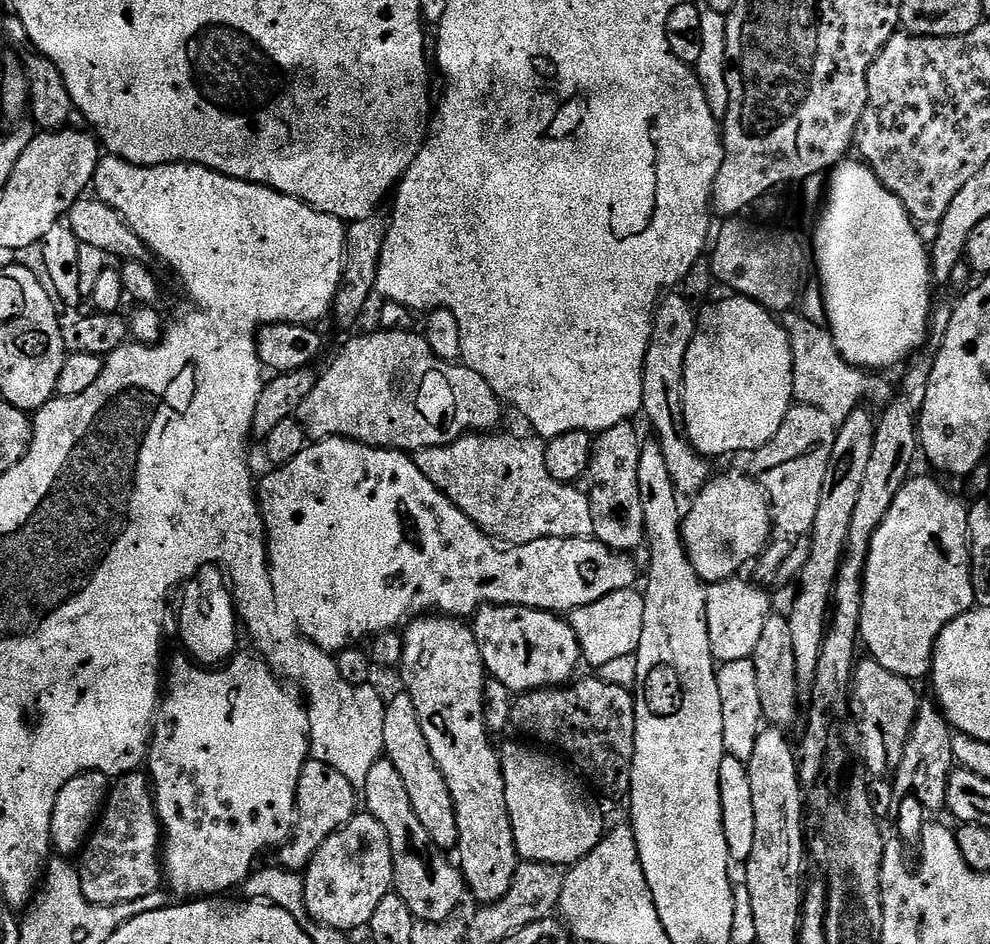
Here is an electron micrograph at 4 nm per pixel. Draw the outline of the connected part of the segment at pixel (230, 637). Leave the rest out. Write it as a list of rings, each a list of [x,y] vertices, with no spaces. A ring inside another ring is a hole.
[[[204,564],[190,583],[178,610],[178,636],[193,661],[202,666],[214,666],[229,659],[237,649],[236,630],[238,618],[230,614],[228,596],[222,590],[222,581],[226,576],[216,564]]]

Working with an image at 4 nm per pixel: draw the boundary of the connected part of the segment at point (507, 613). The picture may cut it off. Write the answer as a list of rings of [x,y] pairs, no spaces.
[[[493,604],[479,609],[472,622],[470,631],[476,637],[483,671],[487,675],[489,672],[502,687],[509,688],[512,694],[523,694],[538,688],[563,685],[569,681],[567,679],[576,668],[576,656],[578,660],[576,635],[569,623],[559,615],[542,612],[538,608],[519,608],[513,604]]]

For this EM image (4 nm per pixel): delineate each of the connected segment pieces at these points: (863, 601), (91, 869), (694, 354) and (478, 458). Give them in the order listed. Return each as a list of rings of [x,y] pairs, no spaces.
[[[916,476],[908,480],[900,489],[898,487],[891,493],[890,503],[887,505],[884,517],[871,533],[872,541],[868,544],[868,557],[864,560],[864,592],[859,593],[859,643],[868,647],[867,655],[880,663],[883,668],[890,670],[890,674],[898,674],[906,680],[919,681],[919,676],[927,677],[932,666],[932,654],[934,651],[934,630],[963,616],[973,607],[972,578],[969,565],[966,563],[966,532],[962,527],[962,508],[960,504],[939,484],[928,476]]]
[[[140,770],[128,772],[120,781],[108,789],[108,799],[99,813],[98,819],[79,853],[78,871],[82,894],[92,904],[132,904],[144,900],[159,884],[162,884],[162,829],[154,811],[154,796],[150,791],[150,780]]]
[[[728,294],[725,300],[710,305],[695,321],[692,341],[684,352],[682,432],[688,443],[705,458],[724,456],[727,452],[740,452],[750,447],[772,420],[780,391],[786,388],[786,361],[789,359],[788,337],[777,317],[772,315],[755,300]]]
[[[464,434],[461,440],[453,439],[451,442],[445,442],[439,447],[422,448],[415,453],[414,461],[418,470],[422,472],[434,484],[440,492],[448,496],[454,506],[458,506],[466,513],[473,524],[480,529],[481,532],[491,536],[493,539],[504,542],[521,542],[537,540],[542,537],[585,537],[585,534],[592,531],[592,519],[590,518],[590,510],[588,509],[588,497],[583,491],[575,492],[575,487],[569,486],[563,481],[550,478],[550,474],[544,465],[543,455],[539,451],[536,452],[532,448],[528,448],[528,444],[524,440],[519,440],[516,436],[492,436],[496,434]]]

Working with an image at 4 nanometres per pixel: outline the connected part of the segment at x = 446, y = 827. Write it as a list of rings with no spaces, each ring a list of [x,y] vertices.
[[[401,695],[401,700],[396,700],[393,704],[391,701],[385,707],[384,728],[380,732],[380,740],[382,741],[383,755],[400,775],[400,780],[412,803],[412,812],[418,818],[418,822],[422,822],[425,837],[435,847],[437,844],[440,848],[451,849],[455,839],[452,799],[439,770],[436,769],[435,762],[426,758],[424,735],[420,733],[420,727],[416,721],[416,711],[412,705],[412,699],[408,695]]]

